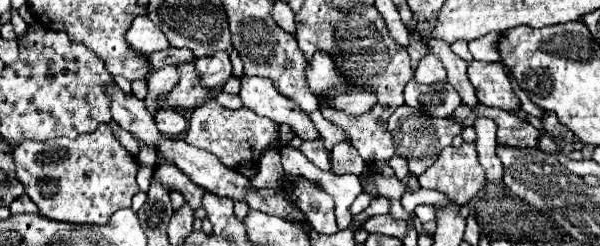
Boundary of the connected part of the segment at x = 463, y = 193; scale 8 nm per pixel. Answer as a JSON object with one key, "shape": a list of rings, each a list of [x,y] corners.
{"shape":[[[463,143],[461,147],[449,145],[443,149],[437,161],[419,175],[419,183],[425,189],[449,195],[459,205],[467,205],[485,187],[485,177],[481,165],[477,163],[475,143]]]}

